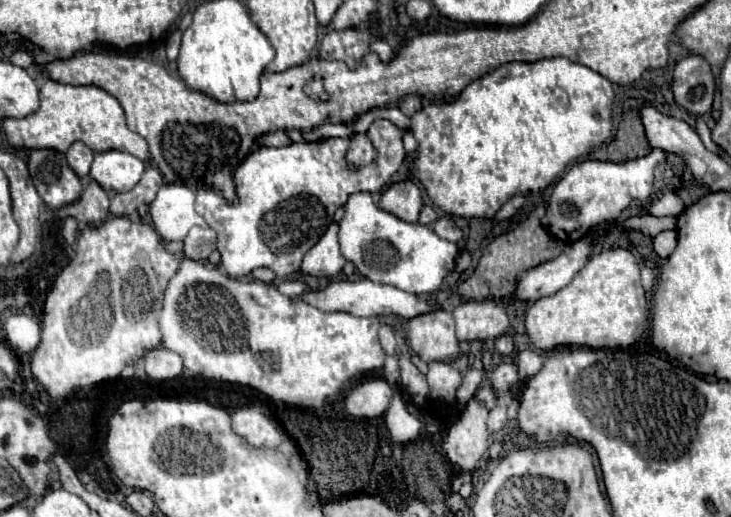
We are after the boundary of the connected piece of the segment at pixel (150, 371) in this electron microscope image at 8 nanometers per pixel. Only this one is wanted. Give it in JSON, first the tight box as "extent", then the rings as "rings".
{"extent":[145,349,183,381],"rings":[[[153,349],[145,355],[145,371],[155,381],[175,379],[183,371],[183,361],[177,353],[169,349]]]}

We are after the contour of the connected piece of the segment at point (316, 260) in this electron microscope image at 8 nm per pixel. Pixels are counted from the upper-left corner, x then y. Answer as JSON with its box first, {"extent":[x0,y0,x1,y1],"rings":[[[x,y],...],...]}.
{"extent":[301,223,347,277],"rings":[[[331,223],[329,229],[325,231],[325,235],[319,239],[319,243],[305,253],[303,265],[301,265],[303,275],[333,277],[333,275],[341,273],[341,269],[347,261],[339,251],[337,231],[339,231],[339,225]]]}

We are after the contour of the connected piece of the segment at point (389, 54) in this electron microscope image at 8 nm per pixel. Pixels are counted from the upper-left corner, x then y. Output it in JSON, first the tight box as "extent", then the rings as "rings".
{"extent":[370,40,394,63],"rings":[[[382,40],[374,41],[370,45],[370,51],[376,52],[384,63],[389,62],[389,60],[394,56],[394,49]]]}

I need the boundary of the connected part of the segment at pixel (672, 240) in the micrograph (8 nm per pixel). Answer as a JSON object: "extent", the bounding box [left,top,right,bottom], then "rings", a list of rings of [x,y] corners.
{"extent":[653,231,677,259],"rings":[[[661,231],[661,233],[655,235],[655,239],[653,239],[653,249],[655,249],[655,253],[657,253],[661,259],[669,257],[669,255],[673,253],[675,245],[677,245],[677,233],[675,233],[675,231]]]}

